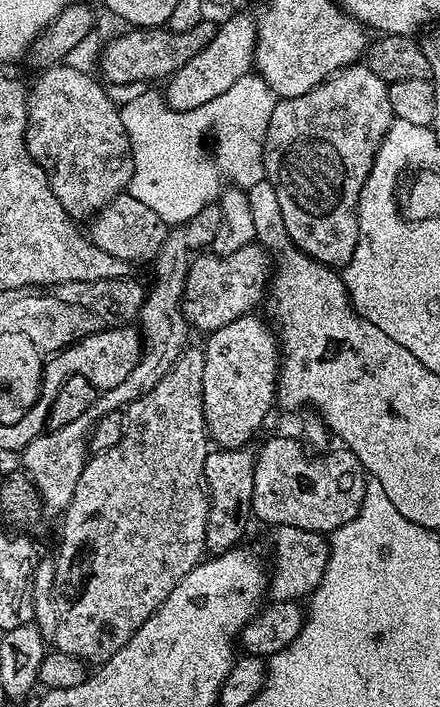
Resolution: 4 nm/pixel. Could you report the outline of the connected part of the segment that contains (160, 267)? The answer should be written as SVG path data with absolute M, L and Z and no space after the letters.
M173 227L154 261L156 285L147 289L144 304L140 308L138 331L142 337L142 347L134 370L130 370L130 374L126 374L126 378L118 382L118 386L103 389L95 402L86 406L86 410L78 414L78 418L74 418L74 422L66 422L66 426L41 432L23 448L23 471L35 486L36 493L40 495L40 503L47 511L49 508L56 514L63 513L74 498L74 486L78 486L78 478L82 478L82 470L88 465L88 437L92 435L98 418L127 409L129 404L142 398L142 394L152 390L166 376L176 365L184 349L189 347L190 325L184 317L182 307L189 263L190 250L186 246L183 227Z

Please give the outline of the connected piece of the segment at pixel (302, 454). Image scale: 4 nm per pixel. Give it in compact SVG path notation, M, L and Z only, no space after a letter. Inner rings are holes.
M272 436L255 449L252 515L267 526L281 524L325 534L337 532L362 510L370 477L349 448L336 446L333 452L315 456L301 444L292 436Z

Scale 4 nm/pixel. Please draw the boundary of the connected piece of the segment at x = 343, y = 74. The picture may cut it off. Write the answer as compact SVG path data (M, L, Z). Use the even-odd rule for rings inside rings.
M364 62L351 64L349 68L336 72L330 79L314 86L314 90L310 90L310 94L302 94L298 98L286 98L285 100L277 99L274 114L270 114L270 126L264 139L264 175L267 183L271 184L272 189L278 194L278 206L289 240L307 256L313 256L318 262L337 270L343 269L344 265L349 264L354 258L354 250L358 246L358 234L360 233L358 218L356 217L356 203L360 200L360 191L370 174L372 164L376 160L376 151L384 141L384 135L390 130L393 119L388 85L384 83L382 78L378 78L378 74L374 74L374 70L370 70L367 63Z

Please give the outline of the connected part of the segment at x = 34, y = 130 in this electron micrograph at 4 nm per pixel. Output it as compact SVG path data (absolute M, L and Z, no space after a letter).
M60 62L43 69L28 94L28 125L24 141L30 158L42 166L50 186L68 215L77 222L87 221L125 191L132 176L132 151L124 133L119 107L108 96L108 89L99 79L91 80L80 68L67 68Z

